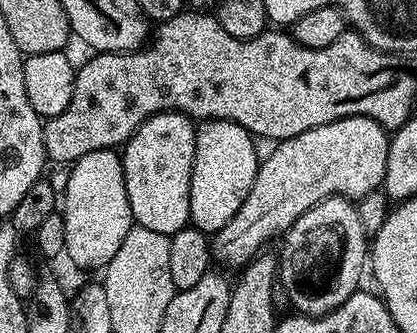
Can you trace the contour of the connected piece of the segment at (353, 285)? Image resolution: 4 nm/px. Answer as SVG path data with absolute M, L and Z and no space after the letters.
M326 197L317 203L297 223L288 227L281 238L283 250L278 250L279 275L278 284L289 293L291 309L305 317L320 317L345 303L349 295L359 288L359 276L369 261L369 234L361 227L361 219L357 219L355 201L346 197Z

